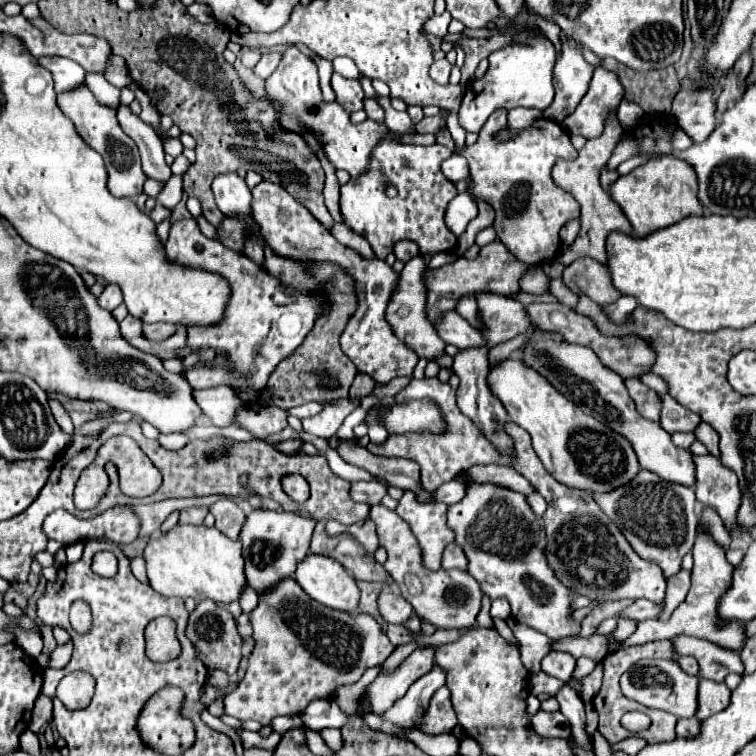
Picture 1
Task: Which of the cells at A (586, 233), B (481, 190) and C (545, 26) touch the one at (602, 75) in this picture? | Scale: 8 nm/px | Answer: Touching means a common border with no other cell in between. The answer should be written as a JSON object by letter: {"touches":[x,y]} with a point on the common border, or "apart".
{"A":{"touches":[603,126]},"B":{"touches":[565,129]},"C":"apart"}

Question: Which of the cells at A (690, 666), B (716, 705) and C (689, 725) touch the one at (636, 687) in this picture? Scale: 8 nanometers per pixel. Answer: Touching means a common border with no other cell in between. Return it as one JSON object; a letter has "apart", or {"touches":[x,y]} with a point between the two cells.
{"A":{"touches":[684,670]},"B":{"touches":[697,697]},"C":{"touches":[686,717]}}

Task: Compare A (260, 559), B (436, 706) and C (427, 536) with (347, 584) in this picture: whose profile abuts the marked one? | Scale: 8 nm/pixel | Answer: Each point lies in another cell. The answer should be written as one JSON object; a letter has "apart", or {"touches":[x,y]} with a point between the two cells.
{"A":{"touches":[299,561]},"B":"apart","C":"apart"}

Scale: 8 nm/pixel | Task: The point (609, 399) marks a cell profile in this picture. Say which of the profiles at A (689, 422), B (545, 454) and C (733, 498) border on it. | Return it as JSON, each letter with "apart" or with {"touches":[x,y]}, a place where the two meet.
{"A":{"touches":[663,428]},"B":{"touches":[583,410]},"C":{"touches":[694,469]}}

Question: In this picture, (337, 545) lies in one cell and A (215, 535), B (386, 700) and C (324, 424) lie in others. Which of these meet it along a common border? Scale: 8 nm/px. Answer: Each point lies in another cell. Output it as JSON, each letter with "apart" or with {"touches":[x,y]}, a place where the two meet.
{"A":"apart","B":"apart","C":"apart"}

